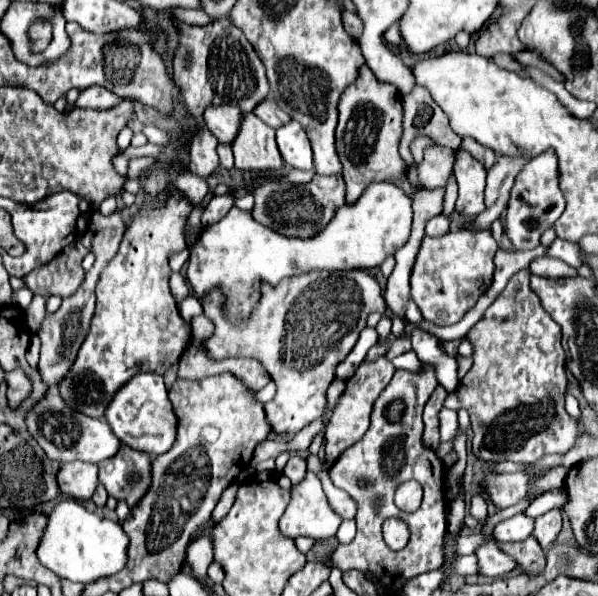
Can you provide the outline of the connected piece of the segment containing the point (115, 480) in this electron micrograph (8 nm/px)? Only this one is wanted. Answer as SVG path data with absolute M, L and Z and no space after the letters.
M121 447L117 459L107 459L99 465L101 483L115 499L123 499L131 509L143 499L151 487L151 455Z

